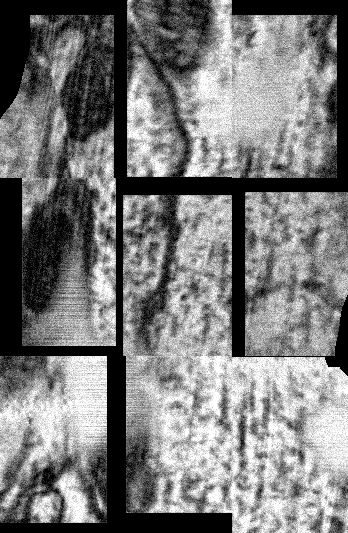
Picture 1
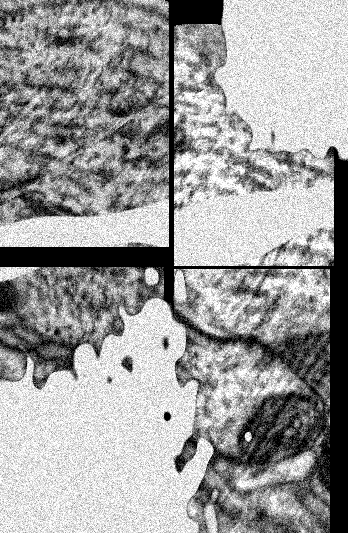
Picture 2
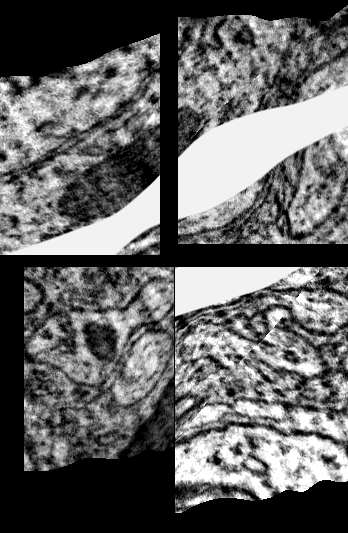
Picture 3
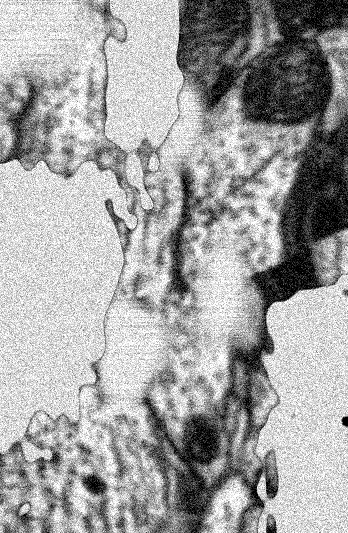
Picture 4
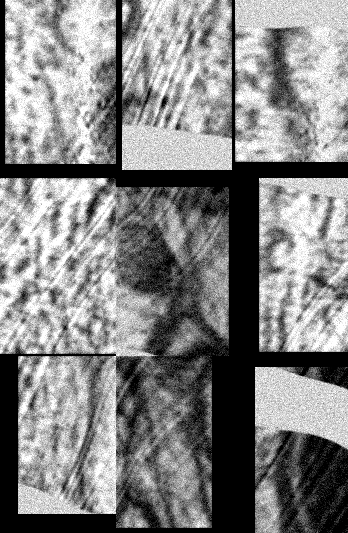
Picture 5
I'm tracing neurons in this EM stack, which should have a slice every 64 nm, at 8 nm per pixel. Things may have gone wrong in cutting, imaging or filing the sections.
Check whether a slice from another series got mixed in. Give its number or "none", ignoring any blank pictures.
3

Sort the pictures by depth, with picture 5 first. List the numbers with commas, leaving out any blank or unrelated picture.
5, 1, 4, 2

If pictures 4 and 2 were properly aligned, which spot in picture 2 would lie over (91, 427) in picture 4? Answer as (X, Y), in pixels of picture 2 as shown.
(43, 122)

